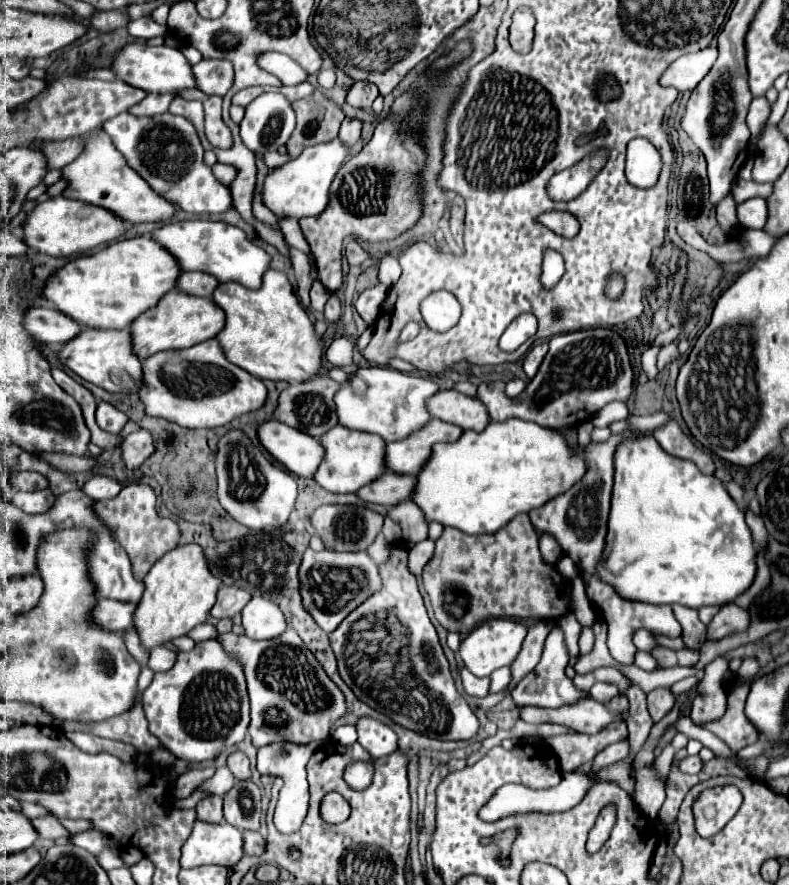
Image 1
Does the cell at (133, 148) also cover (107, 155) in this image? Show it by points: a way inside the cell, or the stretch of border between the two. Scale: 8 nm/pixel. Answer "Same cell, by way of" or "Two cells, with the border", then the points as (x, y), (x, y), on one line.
Two cells, with the border (100, 129), (104, 130), (111, 137), (115, 148), (122, 153), (126, 163), (146, 183), (149, 183), (150, 187), (160, 197), (174, 204), (178, 213)

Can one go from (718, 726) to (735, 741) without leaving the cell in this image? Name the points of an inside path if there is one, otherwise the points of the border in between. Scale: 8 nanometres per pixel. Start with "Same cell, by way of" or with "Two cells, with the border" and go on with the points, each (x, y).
Same cell, by way of (726, 735)

